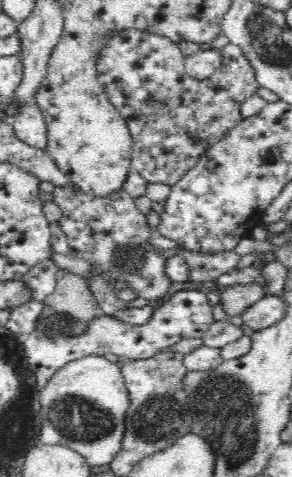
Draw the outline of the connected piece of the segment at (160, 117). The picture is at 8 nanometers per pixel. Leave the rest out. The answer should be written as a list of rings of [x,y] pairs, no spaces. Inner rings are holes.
[[[125,28],[125,30],[113,32],[109,38],[104,38],[104,42],[106,42],[106,44],[102,47],[102,50],[97,56],[97,79],[105,85],[105,91],[107,91],[109,99],[111,99],[111,103],[113,103],[113,106],[119,111],[121,118],[125,119],[127,123],[132,140],[131,164],[148,183],[153,182],[173,186],[190,168],[193,168],[193,165],[197,164],[199,157],[203,156],[208,148],[211,148],[213,144],[221,140],[221,137],[227,134],[228,130],[235,128],[235,126],[244,119],[243,115],[240,113],[242,102],[250,96],[253,96],[259,88],[259,84],[255,78],[255,71],[251,63],[247,60],[245,53],[243,53],[241,48],[230,43],[221,49],[221,54],[223,54],[221,66],[219,66],[209,78],[199,80],[187,74],[183,64],[184,54],[180,51],[177,43],[165,38],[165,36],[159,36],[137,28]]]

